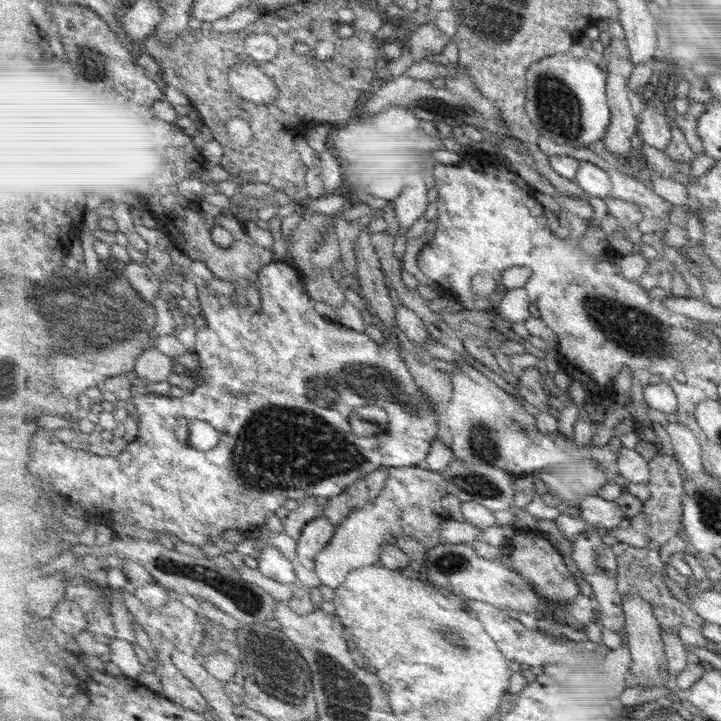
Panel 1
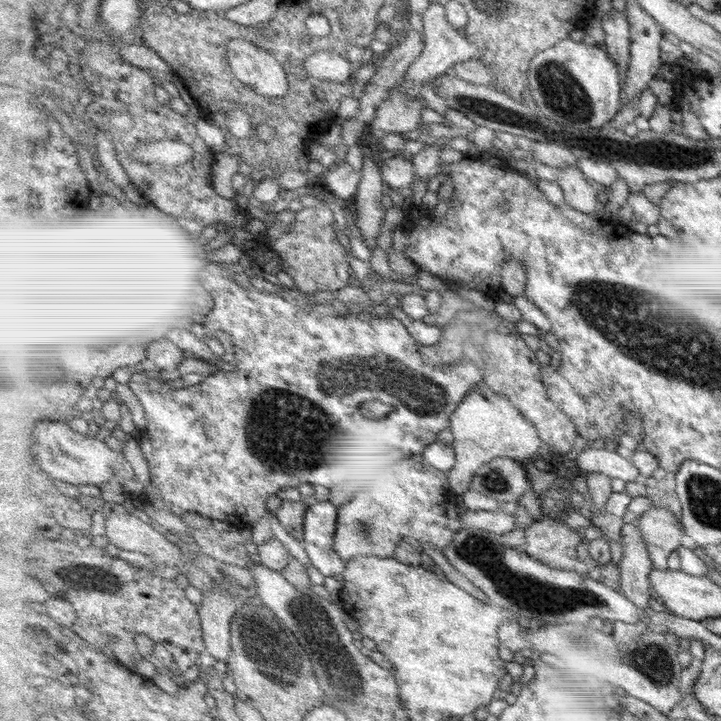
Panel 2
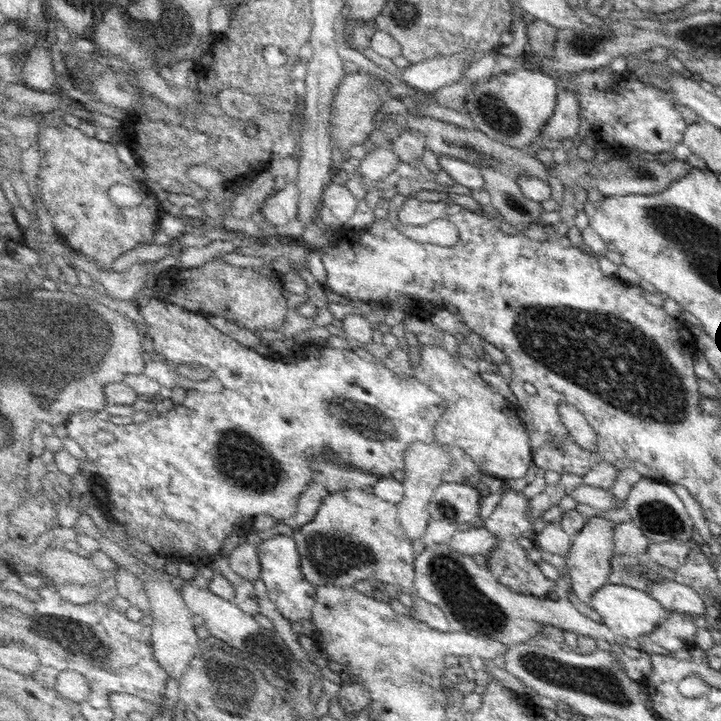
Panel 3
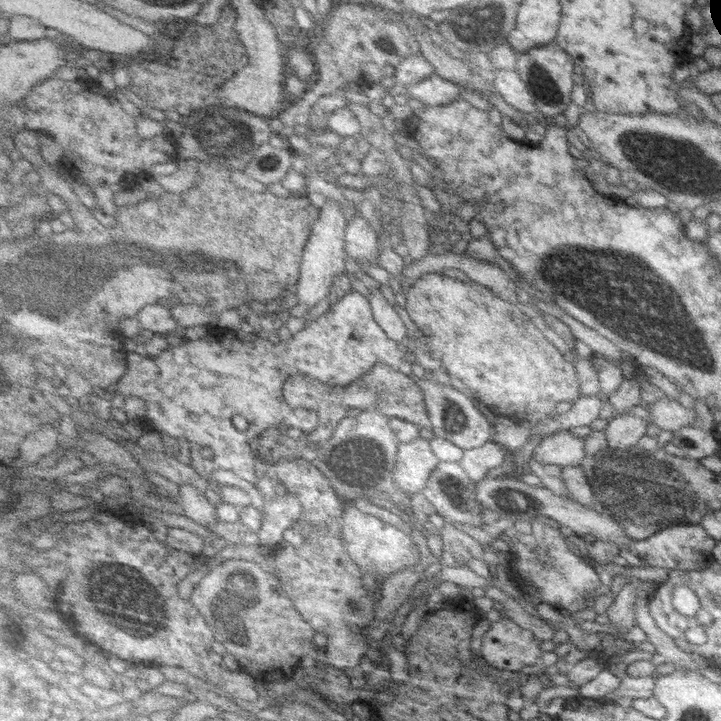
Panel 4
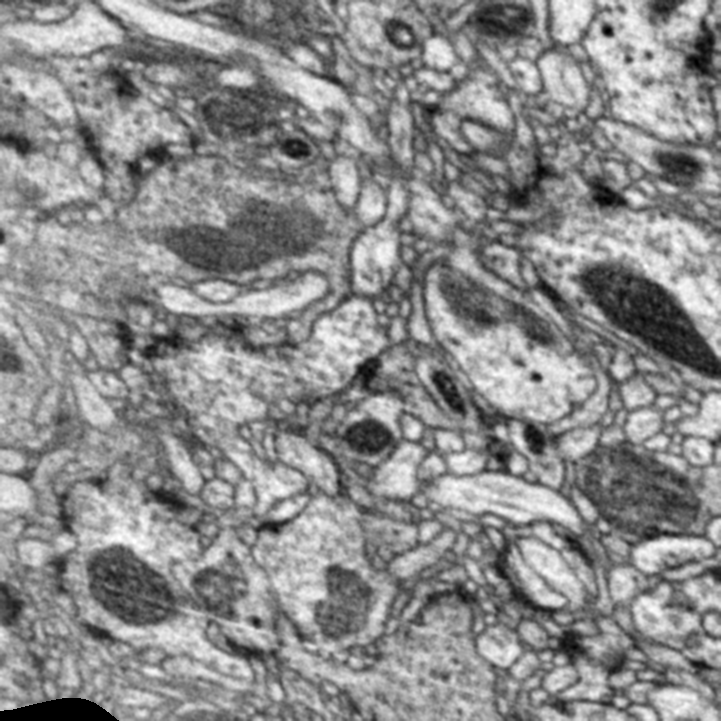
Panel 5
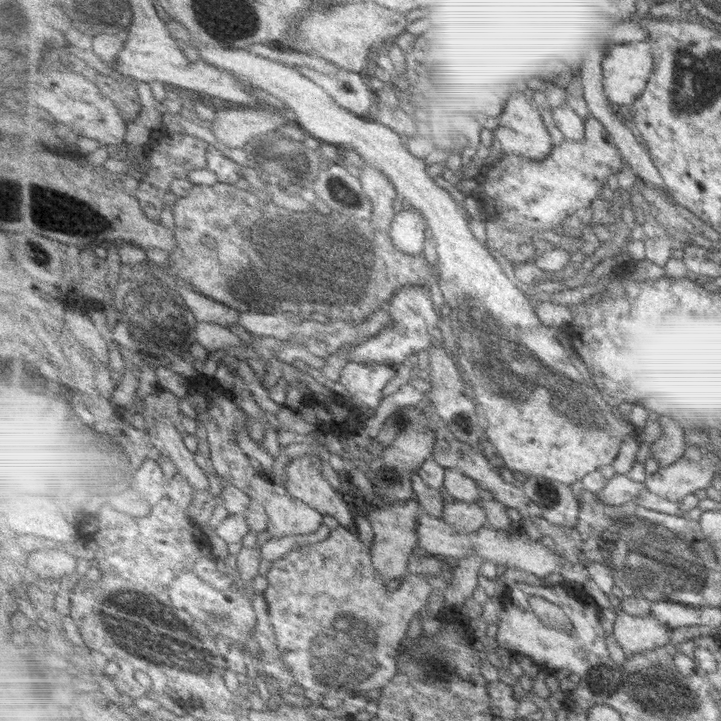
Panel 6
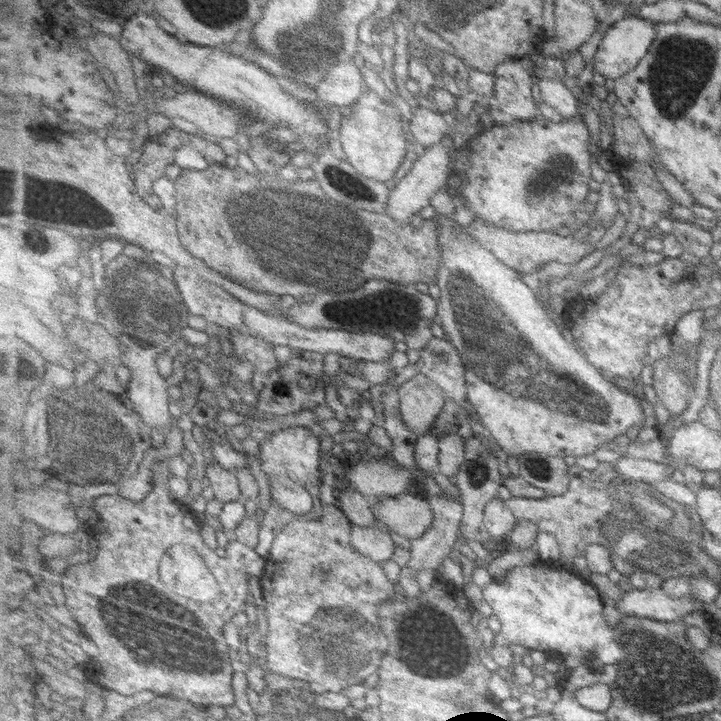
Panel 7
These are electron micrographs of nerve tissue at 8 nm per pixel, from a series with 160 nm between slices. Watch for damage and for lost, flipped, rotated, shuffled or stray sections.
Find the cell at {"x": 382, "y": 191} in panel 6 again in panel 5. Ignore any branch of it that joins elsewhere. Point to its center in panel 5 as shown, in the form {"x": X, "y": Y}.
{"x": 347, "y": 182}

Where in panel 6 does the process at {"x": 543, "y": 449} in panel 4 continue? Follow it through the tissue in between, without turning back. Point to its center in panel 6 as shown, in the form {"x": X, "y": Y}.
{"x": 621, "y": 490}

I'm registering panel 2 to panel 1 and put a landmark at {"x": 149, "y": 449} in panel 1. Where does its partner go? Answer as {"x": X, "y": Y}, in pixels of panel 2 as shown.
{"x": 150, "y": 437}

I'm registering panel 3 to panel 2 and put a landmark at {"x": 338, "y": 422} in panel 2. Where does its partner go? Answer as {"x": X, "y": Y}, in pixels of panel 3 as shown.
{"x": 286, "y": 456}

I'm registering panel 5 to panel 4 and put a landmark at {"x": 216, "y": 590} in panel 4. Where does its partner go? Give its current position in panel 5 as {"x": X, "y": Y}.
{"x": 213, "y": 574}

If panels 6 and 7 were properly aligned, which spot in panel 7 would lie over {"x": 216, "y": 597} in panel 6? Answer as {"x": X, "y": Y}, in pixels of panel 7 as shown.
{"x": 214, "y": 583}

